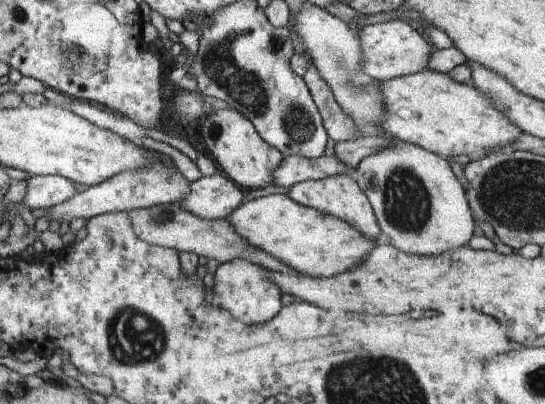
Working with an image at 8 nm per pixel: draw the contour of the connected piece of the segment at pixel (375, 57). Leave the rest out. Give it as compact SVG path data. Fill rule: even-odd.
M401 18L386 23L361 26L360 35L364 50L364 72L381 82L426 71L435 51L421 36L421 32L417 32L417 29Z

